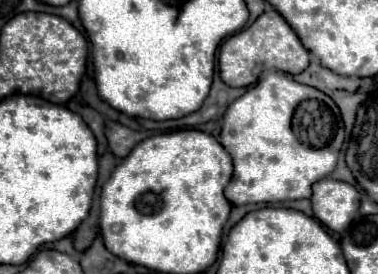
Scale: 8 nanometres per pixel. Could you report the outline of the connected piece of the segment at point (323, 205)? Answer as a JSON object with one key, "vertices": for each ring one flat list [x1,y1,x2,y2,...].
{"vertices":[[324,178,312,186,312,192,314,216,334,232,346,230,360,206,358,190,352,184]]}

